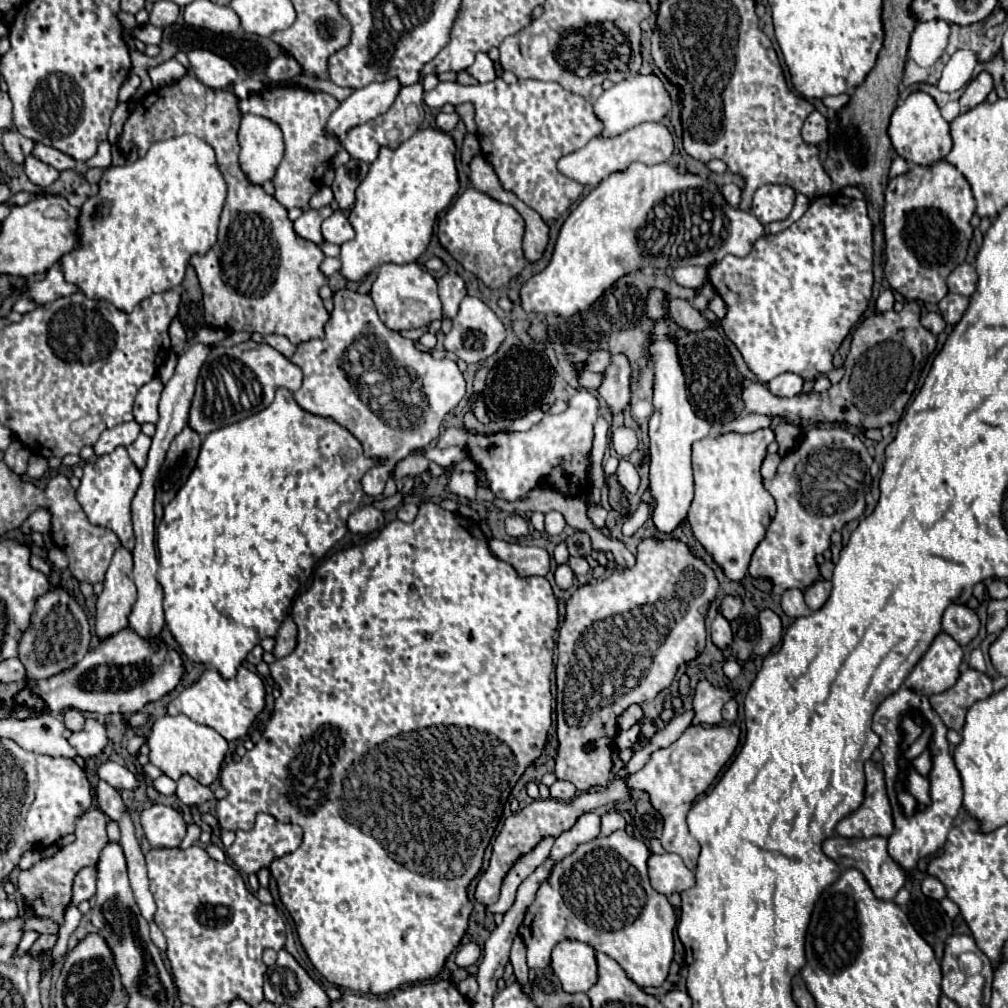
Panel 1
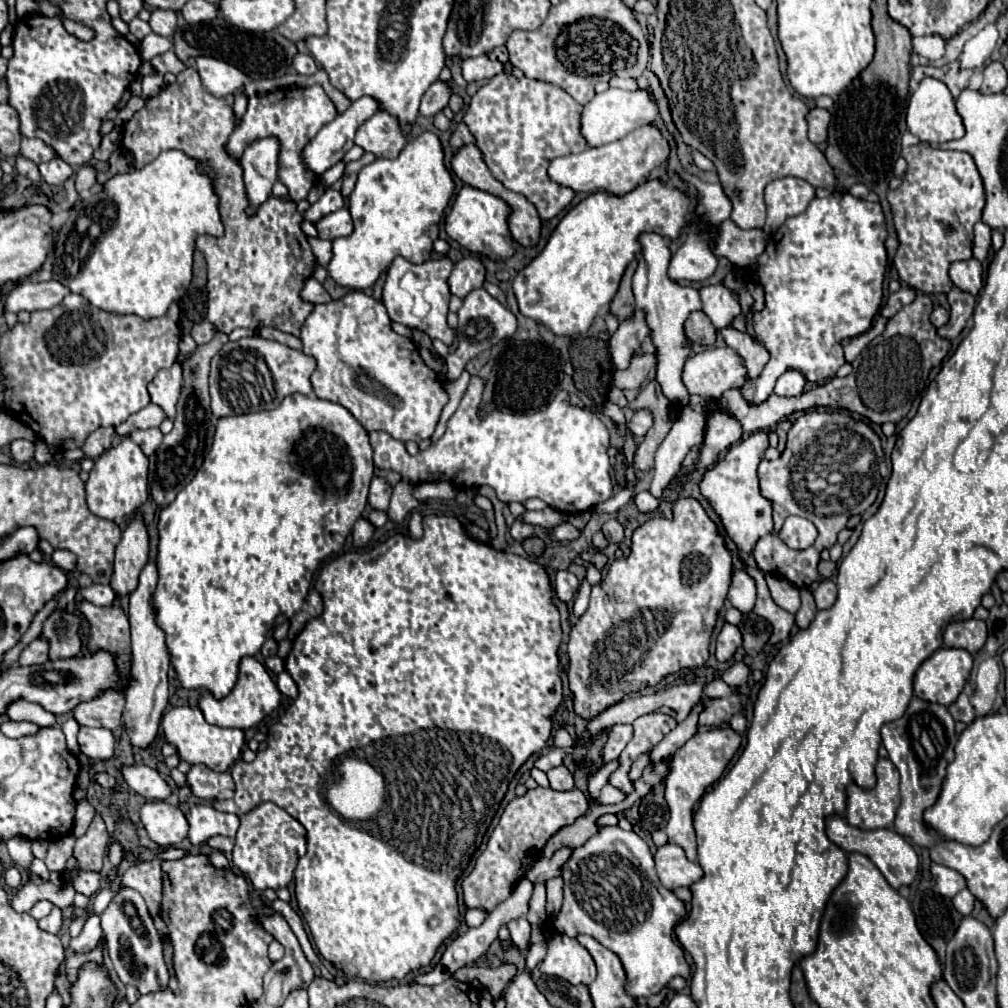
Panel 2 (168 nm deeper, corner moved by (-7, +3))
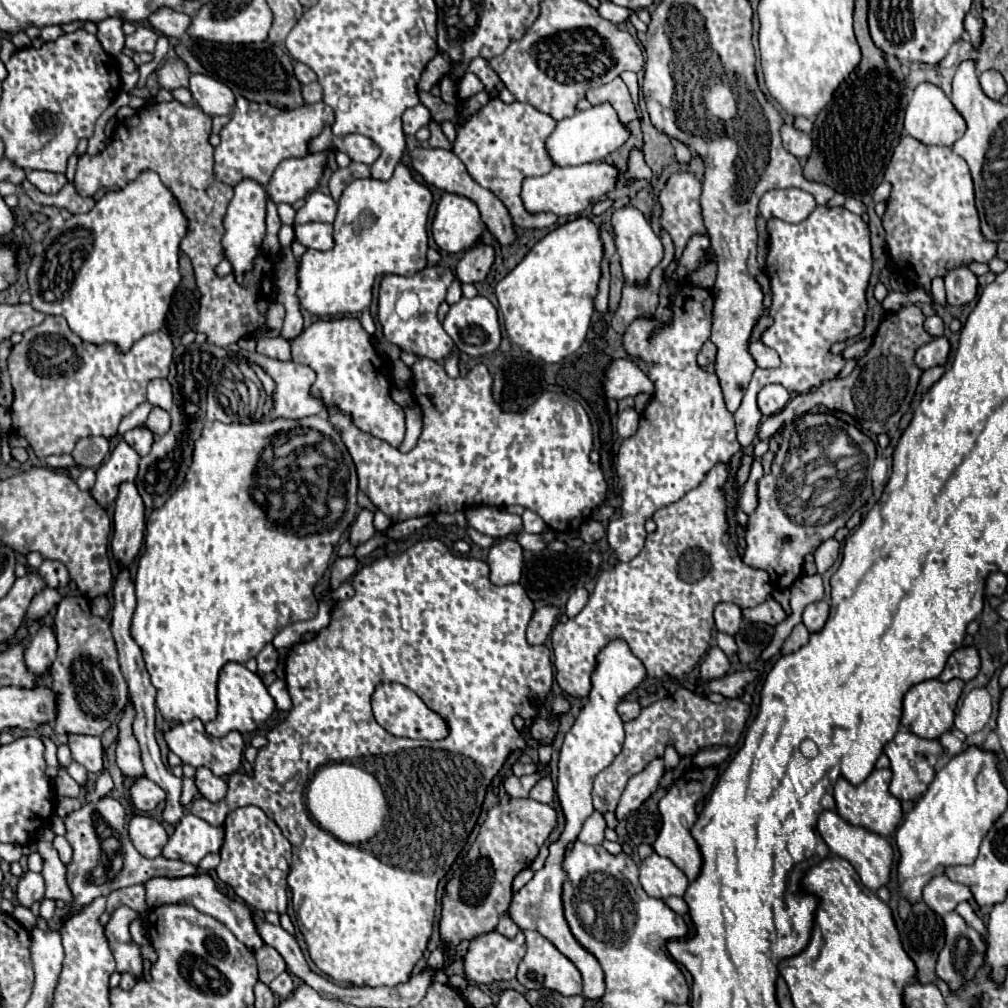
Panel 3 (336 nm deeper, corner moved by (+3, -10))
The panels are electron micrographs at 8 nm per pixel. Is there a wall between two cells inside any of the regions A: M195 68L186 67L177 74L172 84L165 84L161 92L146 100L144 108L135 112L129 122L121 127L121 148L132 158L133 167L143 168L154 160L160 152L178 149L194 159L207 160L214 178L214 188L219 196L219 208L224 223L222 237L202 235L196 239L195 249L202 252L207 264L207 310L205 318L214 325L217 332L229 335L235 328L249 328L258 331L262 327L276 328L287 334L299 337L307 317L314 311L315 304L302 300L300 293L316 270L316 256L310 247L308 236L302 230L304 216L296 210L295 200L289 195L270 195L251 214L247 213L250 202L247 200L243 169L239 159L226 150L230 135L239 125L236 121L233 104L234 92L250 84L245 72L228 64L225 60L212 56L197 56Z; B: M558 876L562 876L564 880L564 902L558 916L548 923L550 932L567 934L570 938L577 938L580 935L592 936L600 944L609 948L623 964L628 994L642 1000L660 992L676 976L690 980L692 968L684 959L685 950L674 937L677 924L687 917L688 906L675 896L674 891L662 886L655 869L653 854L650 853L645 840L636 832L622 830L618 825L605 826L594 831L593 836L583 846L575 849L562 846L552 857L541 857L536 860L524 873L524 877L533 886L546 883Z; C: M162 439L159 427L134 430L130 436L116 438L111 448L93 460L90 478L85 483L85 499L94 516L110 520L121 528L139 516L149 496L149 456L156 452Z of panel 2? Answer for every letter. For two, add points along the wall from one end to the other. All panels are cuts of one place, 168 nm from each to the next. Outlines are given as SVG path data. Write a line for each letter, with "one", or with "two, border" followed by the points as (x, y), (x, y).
A: two, border (195, 68), (201, 84), (208, 91), (216, 96), (230, 93), (233, 95)
B: two, border (574, 849), (571, 856), (562, 866), (562, 875)
C: two, border (129, 436), (139, 447), (148, 457)

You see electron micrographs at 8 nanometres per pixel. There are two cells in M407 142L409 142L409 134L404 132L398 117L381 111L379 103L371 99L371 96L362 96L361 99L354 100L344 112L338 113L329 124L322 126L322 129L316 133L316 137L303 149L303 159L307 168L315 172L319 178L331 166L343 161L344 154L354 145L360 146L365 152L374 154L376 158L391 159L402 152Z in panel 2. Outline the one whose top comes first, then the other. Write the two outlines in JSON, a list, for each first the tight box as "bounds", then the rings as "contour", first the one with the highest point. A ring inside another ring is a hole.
[{"bounds":[303,96,379,178],"contour":[[[362,96],[361,99],[354,100],[344,112],[338,113],[334,120],[322,126],[322,129],[316,133],[316,137],[303,149],[303,159],[305,159],[307,168],[315,172],[315,175],[319,178],[331,166],[334,166],[341,160],[343,161],[344,154],[349,152],[355,145],[354,137],[358,127],[379,110],[379,103],[375,99],[371,99],[371,96]]]},{"bounds":[354,110,409,158],"contour":[[[381,110],[359,126],[354,137],[355,145],[376,158],[397,157],[407,142],[409,134],[404,132],[398,117]]]}]

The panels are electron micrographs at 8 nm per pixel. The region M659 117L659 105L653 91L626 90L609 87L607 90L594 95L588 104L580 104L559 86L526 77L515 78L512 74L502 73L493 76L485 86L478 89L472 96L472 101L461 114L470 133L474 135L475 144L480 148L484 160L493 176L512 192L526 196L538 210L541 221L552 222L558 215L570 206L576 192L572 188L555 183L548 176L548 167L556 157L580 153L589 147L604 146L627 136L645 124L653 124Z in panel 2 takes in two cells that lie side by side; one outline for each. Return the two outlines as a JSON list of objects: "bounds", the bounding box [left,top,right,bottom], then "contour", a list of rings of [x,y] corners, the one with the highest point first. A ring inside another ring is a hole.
[{"bounds":[461,71,589,223],"contour":[[[502,71],[474,93],[467,109],[462,112],[461,119],[474,135],[475,144],[480,148],[493,176],[508,190],[526,196],[538,210],[541,221],[550,223],[550,218],[556,220],[558,215],[570,206],[576,192],[572,188],[555,183],[548,176],[548,167],[556,157],[584,152],[589,148],[582,134],[583,109],[583,104],[576,102],[566,90],[556,84],[534,80],[526,75],[523,78],[515,78],[512,74]]]},{"bounds":[582,87,659,147],"contour":[[[609,87],[607,90],[594,95],[594,98],[584,105],[582,111],[582,134],[589,147],[604,146],[627,136],[645,124],[653,124],[659,117],[659,105],[653,91],[626,90]]]}]

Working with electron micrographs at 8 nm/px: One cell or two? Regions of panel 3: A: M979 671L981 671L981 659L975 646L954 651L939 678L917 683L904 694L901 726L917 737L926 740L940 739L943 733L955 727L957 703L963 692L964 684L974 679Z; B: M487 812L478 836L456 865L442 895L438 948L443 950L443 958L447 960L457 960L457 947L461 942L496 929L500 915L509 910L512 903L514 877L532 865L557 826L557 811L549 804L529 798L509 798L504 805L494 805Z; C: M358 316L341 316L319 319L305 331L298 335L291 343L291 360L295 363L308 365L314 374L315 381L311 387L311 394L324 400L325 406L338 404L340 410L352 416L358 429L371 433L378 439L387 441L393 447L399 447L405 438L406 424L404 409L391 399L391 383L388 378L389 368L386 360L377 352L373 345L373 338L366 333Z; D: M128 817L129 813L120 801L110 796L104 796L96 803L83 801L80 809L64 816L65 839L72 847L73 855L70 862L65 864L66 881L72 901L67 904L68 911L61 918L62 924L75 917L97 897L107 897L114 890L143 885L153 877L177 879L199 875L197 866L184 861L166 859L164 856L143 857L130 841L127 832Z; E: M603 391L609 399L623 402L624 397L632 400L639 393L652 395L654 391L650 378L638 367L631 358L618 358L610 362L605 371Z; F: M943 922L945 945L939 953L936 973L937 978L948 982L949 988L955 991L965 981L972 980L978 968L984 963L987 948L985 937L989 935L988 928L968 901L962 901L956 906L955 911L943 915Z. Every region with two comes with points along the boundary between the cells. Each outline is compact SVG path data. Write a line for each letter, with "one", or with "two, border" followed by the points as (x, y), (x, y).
A: two, border (938, 680), (947, 682), (952, 678), (960, 678), (964, 682)
B: one
C: one
D: one
E: one
F: two, border (955, 911), (970, 925), (984, 938)

